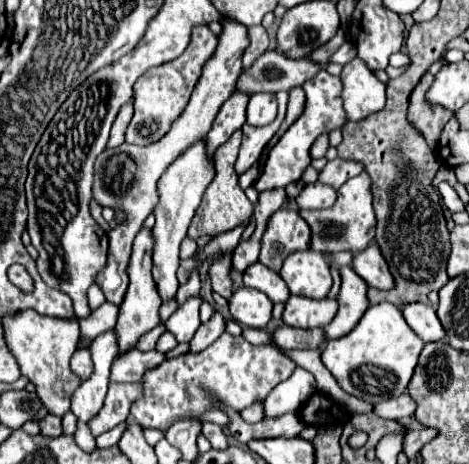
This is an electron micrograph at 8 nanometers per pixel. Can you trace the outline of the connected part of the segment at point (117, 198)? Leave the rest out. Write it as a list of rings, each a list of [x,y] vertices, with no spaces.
[[[226,17],[226,23],[222,23],[222,25],[224,25],[224,31],[218,37],[220,39],[218,51],[214,53],[210,63],[206,63],[202,77],[194,87],[190,103],[186,105],[184,113],[172,123],[168,135],[152,145],[146,145],[146,147],[122,143],[120,147],[104,149],[96,159],[94,185],[92,185],[94,201],[102,207],[118,209],[126,215],[126,221],[108,233],[110,249],[108,249],[108,263],[106,265],[116,263],[116,271],[118,271],[118,279],[114,277],[116,285],[110,285],[110,277],[108,277],[106,269],[102,269],[96,279],[106,295],[106,299],[114,305],[120,305],[122,297],[126,293],[126,287],[128,287],[126,265],[130,259],[132,237],[136,237],[136,233],[138,233],[138,223],[144,223],[144,219],[150,215],[150,199],[158,199],[158,179],[162,177],[166,167],[170,167],[174,163],[174,159],[178,159],[182,155],[182,151],[186,151],[188,147],[192,147],[194,143],[198,143],[200,139],[204,139],[208,135],[210,125],[214,123],[222,103],[226,101],[226,97],[232,95],[236,79],[242,73],[242,53],[248,47],[246,25],[242,25],[230,17]]]

